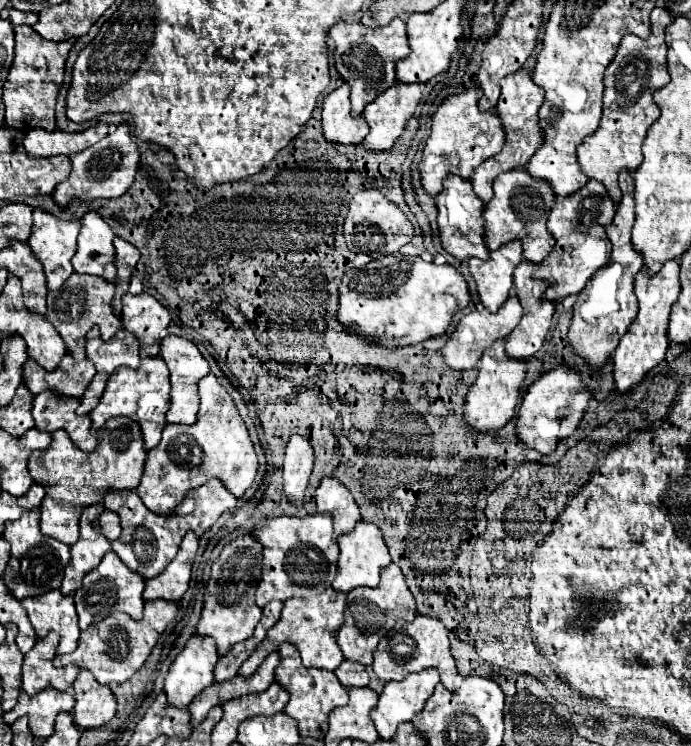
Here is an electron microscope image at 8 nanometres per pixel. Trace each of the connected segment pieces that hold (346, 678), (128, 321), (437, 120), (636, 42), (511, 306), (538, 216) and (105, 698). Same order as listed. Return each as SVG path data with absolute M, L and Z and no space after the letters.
M345 659L335 669L335 675L341 681L341 685L345 685L345 687L365 687L365 685L369 685L369 675L367 675L365 667L361 667L361 663L357 663L357 661Z
M151 293L123 295L123 327L141 341L141 357L157 357L161 331L171 323L171 311L163 307Z
M481 87L465 89L459 95L447 97L437 113L433 115L431 135L423 149L423 161L419 163L423 187L429 195L439 195L443 187L443 179L449 173L457 173L459 177L471 177L475 167L485 159L497 155L505 145L505 129L497 115L497 111L481 111L479 99L483 97Z
M655 7L651 13L651 35L649 39L641 39L637 35L625 35L617 47L613 61L605 71L605 93L603 93L603 119L599 129L583 139L577 147L577 161L581 163L585 175L589 179L597 179L605 183L609 197L619 203L621 189L617 185L617 177L621 167L635 169L643 159L643 139L647 135L649 125L657 119L659 109L653 101L653 93L669 83L667 71L667 47L665 47L665 27L671 23L671 15L667 7Z
M509 297L509 301L503 303L497 313L491 313L483 307L481 311L475 309L469 315L465 315L443 347L443 357L445 357L447 365L457 371L473 369L487 347L491 347L497 339L505 339L517 327L517 323L521 321L521 315L523 315L523 311L521 311L521 303L517 297Z
M513 169L497 175L493 183L493 197L485 205L485 213L483 213L487 247L499 249L499 245L505 245L513 239L521 239L523 257L533 263L541 263L555 247L555 239L547 231L547 219L553 203L555 203L555 193L549 187L547 179L531 177L525 169Z
M81 671L79 677L75 679L73 683L73 689L75 689L75 707L73 707L73 719L79 727L83 729L95 729L95 727L101 727L105 725L109 719L113 719L113 715L117 713L117 699L113 695L113 691L107 687L107 685L101 685L91 671Z

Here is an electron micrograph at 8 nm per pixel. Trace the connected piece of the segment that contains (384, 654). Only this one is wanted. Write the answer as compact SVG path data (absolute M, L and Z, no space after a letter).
M417 615L413 621L397 621L393 631L389 631L389 635L385 635L385 639L381 639L381 643L377 645L375 651L375 659L373 659L373 671L377 673L379 679L383 681L401 681L405 679L407 673L417 673L429 667L437 667L441 673L441 683L453 691L461 685L461 675L457 673L455 667L455 659L451 655L449 649L449 637L447 637L447 627L429 615Z

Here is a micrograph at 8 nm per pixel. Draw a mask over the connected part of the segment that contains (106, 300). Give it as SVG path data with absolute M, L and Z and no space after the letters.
M73 273L57 291L49 291L45 315L53 323L53 327L61 333L63 341L67 343L67 351L75 353L79 361L85 357L85 335L93 325L103 323L109 325L121 321L111 309L113 295L115 295L115 283L109 283L103 277L79 275L79 273Z

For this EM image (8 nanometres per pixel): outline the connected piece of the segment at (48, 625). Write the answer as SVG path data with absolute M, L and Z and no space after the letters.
M55 589L39 597L23 599L21 605L27 609L37 637L45 637L49 631L57 631L61 637L57 653L75 651L79 625L71 595L63 595L59 589Z

